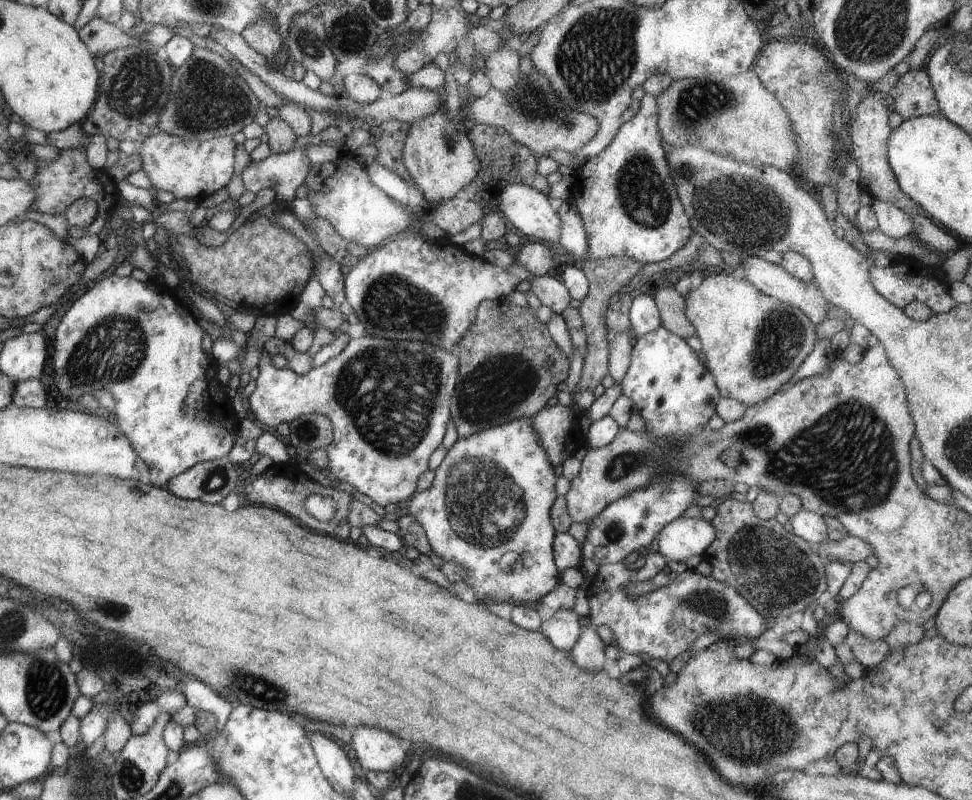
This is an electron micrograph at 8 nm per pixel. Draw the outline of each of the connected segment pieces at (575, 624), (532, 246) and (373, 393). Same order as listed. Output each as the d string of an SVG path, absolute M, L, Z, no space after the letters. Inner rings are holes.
M558 610L544 617L539 632L544 634L558 650L572 650L580 639L582 626L574 610Z
M530 242L517 248L515 261L534 277L542 277L548 275L550 269L555 264L557 256L555 248L548 248L546 244L540 242ZM554 252L554 254L552 254Z
M368 335L351 339L340 354L321 366L313 366L304 375L287 368L276 368L272 357L262 350L258 360L261 375L256 379L255 392L247 399L248 409L254 418L260 424L276 429L279 424L290 423L304 414L325 415L333 423L333 443L324 450L328 458L327 468L334 477L353 486L383 508L388 504L407 503L416 494L418 478L430 469L430 455L442 445L451 420L448 398L454 393L460 376L457 354L430 344L378 339Z

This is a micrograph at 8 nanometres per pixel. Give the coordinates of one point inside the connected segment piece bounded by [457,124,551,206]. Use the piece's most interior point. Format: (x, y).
(503, 162)

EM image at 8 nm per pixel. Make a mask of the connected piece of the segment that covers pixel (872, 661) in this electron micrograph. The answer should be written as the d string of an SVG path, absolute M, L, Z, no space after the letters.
M852 628L848 630L844 644L850 647L863 670L874 668L880 662L884 662L891 650L885 640L870 640Z

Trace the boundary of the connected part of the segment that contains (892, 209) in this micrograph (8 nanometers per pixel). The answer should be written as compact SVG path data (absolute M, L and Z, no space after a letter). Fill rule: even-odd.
M876 199L871 208L878 222L878 229L882 234L894 239L902 239L913 235L914 224L911 217L894 204L884 203Z

